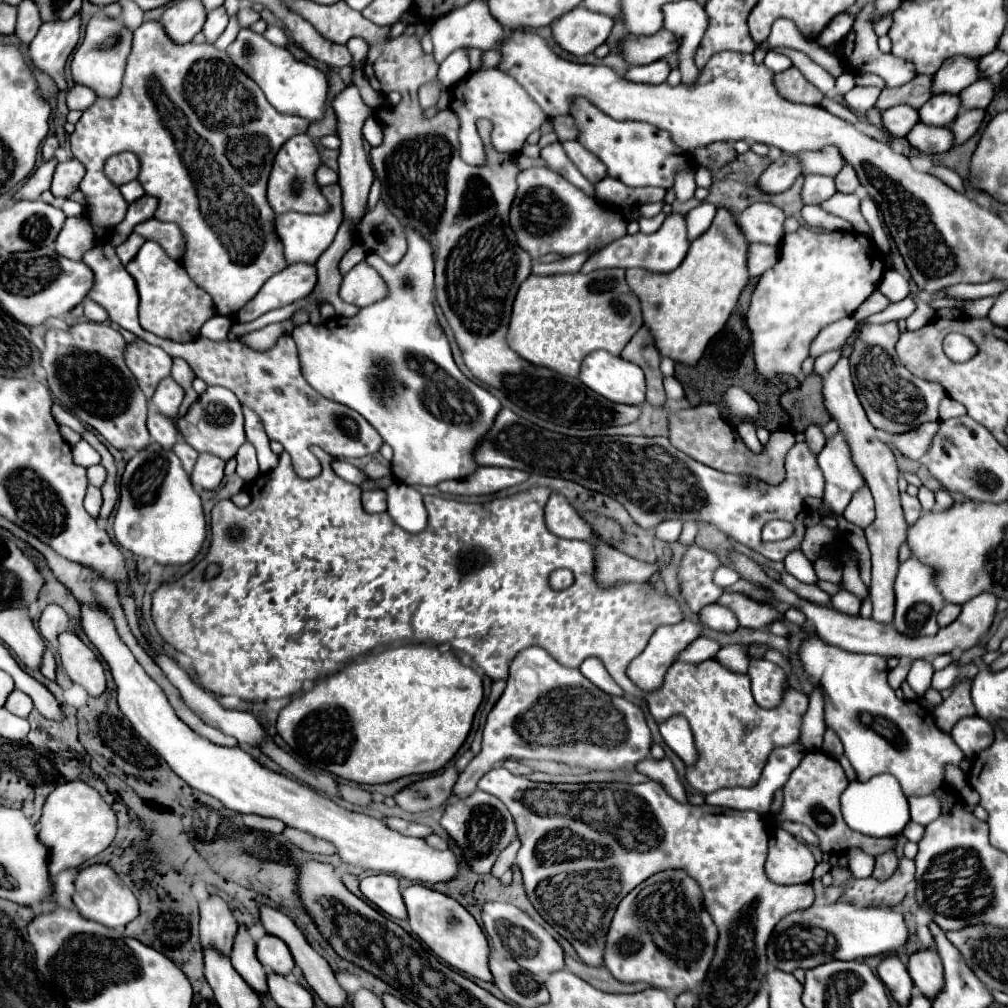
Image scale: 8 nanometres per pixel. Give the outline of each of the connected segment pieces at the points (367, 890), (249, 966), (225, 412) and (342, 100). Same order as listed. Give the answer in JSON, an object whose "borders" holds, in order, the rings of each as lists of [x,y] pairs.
{"borders":[[[[373,875],[361,881],[361,893],[381,911],[395,919],[407,919],[407,909],[399,893],[399,881],[393,875]]],[[[241,925],[237,931],[237,941],[233,945],[231,963],[235,971],[245,979],[245,983],[259,995],[267,995],[267,971],[255,957],[255,943],[251,941],[247,929]]],[[[207,387],[205,393],[201,393],[199,399],[189,407],[187,415],[177,421],[177,427],[183,439],[199,453],[205,453],[205,451],[215,453],[225,461],[231,459],[237,453],[237,449],[245,443],[243,409],[237,397],[225,387]]],[[[349,85],[341,95],[337,95],[333,101],[333,109],[337,115],[337,133],[341,139],[341,155],[338,157],[338,184],[343,189],[343,205],[345,205],[343,211],[345,211],[345,219],[353,219],[353,225],[357,225],[357,221],[363,215],[363,207],[367,203],[367,195],[369,195],[369,189],[373,183],[373,169],[371,169],[369,157],[361,145],[361,127],[371,111],[361,101],[357,85]]]]}

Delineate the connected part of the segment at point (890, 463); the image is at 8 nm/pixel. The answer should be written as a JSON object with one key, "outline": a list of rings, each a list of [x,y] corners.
{"outline":[[[841,357],[835,367],[829,371],[827,377],[823,377],[823,399],[825,399],[825,409],[829,411],[831,419],[837,421],[839,433],[845,437],[851,457],[855,465],[861,469],[873,497],[875,497],[875,511],[877,519],[869,529],[865,529],[869,549],[871,549],[871,559],[873,559],[873,577],[871,577],[871,599],[873,599],[873,619],[879,623],[891,623],[893,621],[893,581],[897,575],[897,549],[905,543],[907,537],[907,523],[903,517],[903,509],[899,503],[899,489],[897,489],[897,465],[895,465],[895,455],[889,449],[887,443],[883,443],[877,437],[877,429],[869,423],[865,417],[865,411],[857,399],[853,381],[851,381],[851,371],[849,371],[849,359]]]}

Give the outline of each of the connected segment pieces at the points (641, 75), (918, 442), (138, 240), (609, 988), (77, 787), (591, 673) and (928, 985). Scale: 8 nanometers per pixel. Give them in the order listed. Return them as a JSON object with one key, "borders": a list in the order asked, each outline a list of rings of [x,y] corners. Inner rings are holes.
{"borders":[[[[665,59],[649,63],[649,65],[641,65],[641,67],[631,67],[625,73],[627,81],[635,81],[635,83],[647,83],[647,85],[659,85],[667,79],[669,75],[669,63]]],[[[925,423],[917,429],[911,429],[907,433],[891,435],[891,445],[907,459],[919,461],[925,455],[925,449],[929,447],[929,441],[933,439],[933,433],[937,433],[939,423]]],[[[131,235],[131,237],[127,237],[127,241],[123,241],[123,243],[117,247],[119,259],[127,265],[127,263],[137,255],[137,251],[141,249],[143,243],[145,243],[145,239],[143,239],[141,235]]],[[[567,955],[567,969],[585,979],[589,985],[607,991],[607,993],[639,993],[643,989],[649,989],[647,983],[621,983],[617,981],[605,967],[589,967],[581,961],[575,961]]],[[[71,781],[59,785],[47,797],[39,825],[39,839],[49,851],[49,875],[57,875],[59,871],[65,871],[69,867],[83,865],[85,861],[107,849],[117,831],[117,817],[93,787],[83,781]]],[[[597,657],[585,659],[583,663],[581,663],[579,671],[581,671],[591,683],[595,683],[601,691],[605,691],[605,693],[609,693],[609,695],[623,695],[623,689],[611,679],[611,676],[607,673],[607,669],[603,669],[603,665],[601,665],[601,661]]],[[[921,949],[909,957],[907,971],[915,983],[915,987],[925,995],[927,999],[935,999],[939,991],[943,989],[943,965],[937,951]]]]}

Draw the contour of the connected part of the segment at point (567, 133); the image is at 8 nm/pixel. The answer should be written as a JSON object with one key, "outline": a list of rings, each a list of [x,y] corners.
{"outline":[[[569,115],[563,117],[553,117],[553,129],[557,133],[557,139],[563,143],[567,139],[575,139],[577,137],[577,127],[573,125],[573,119]]]}

